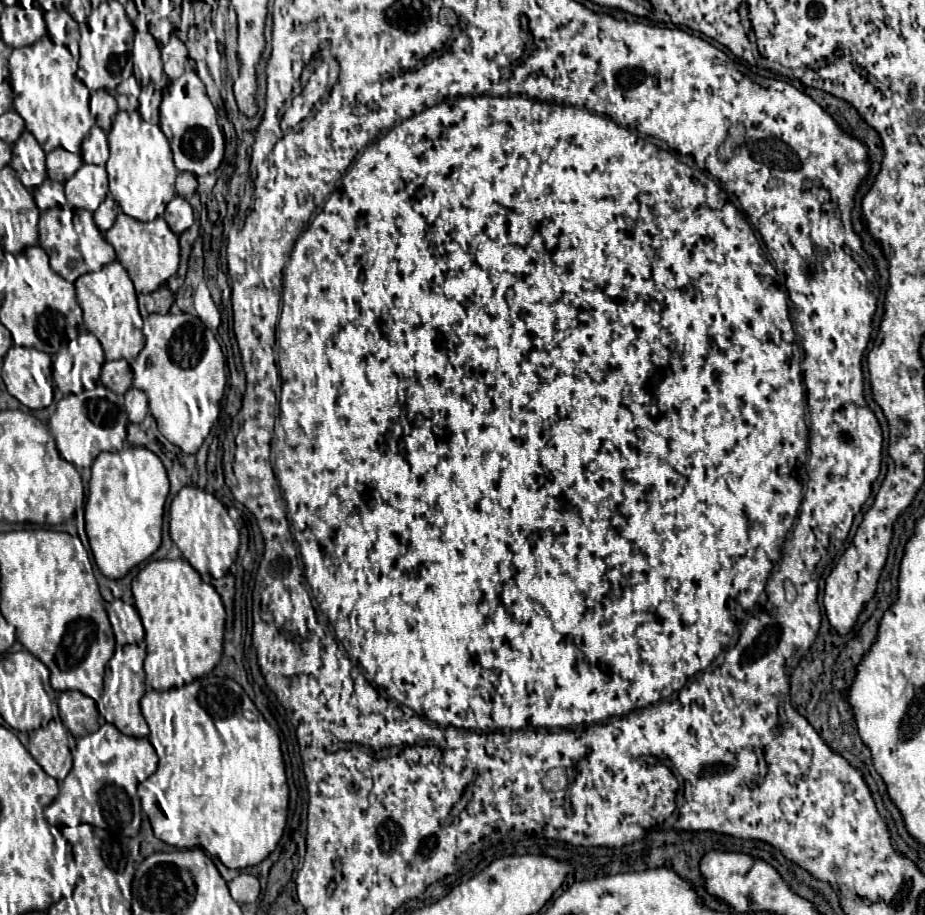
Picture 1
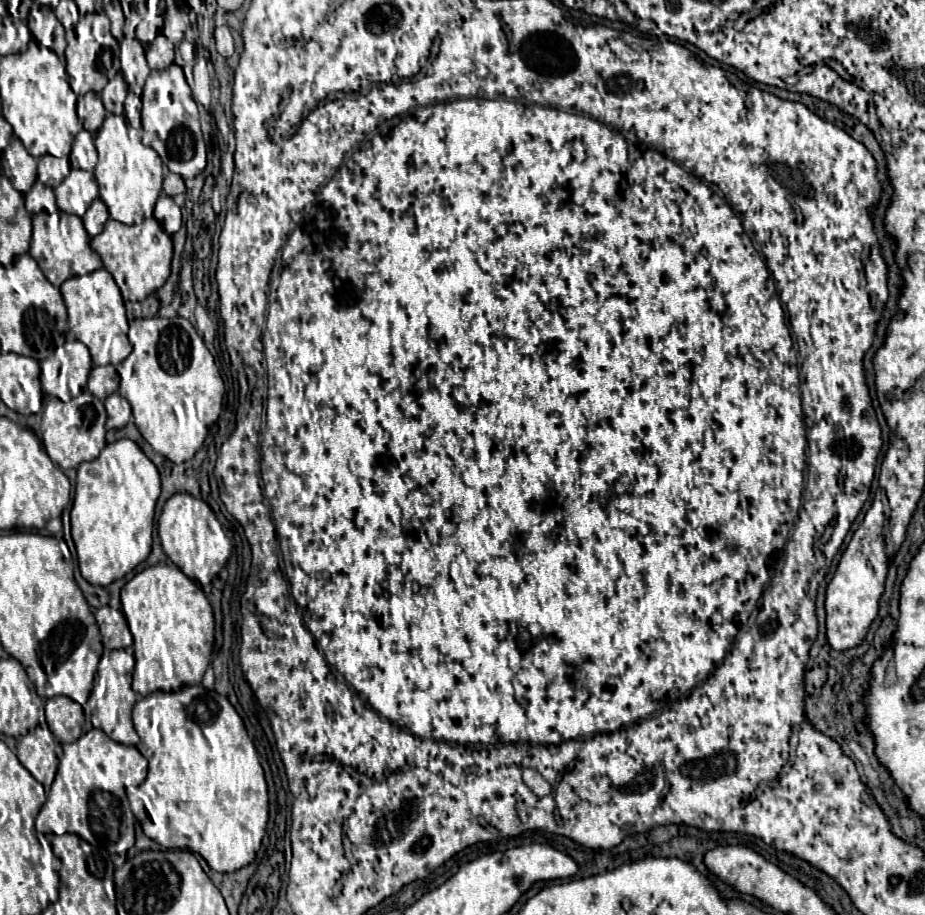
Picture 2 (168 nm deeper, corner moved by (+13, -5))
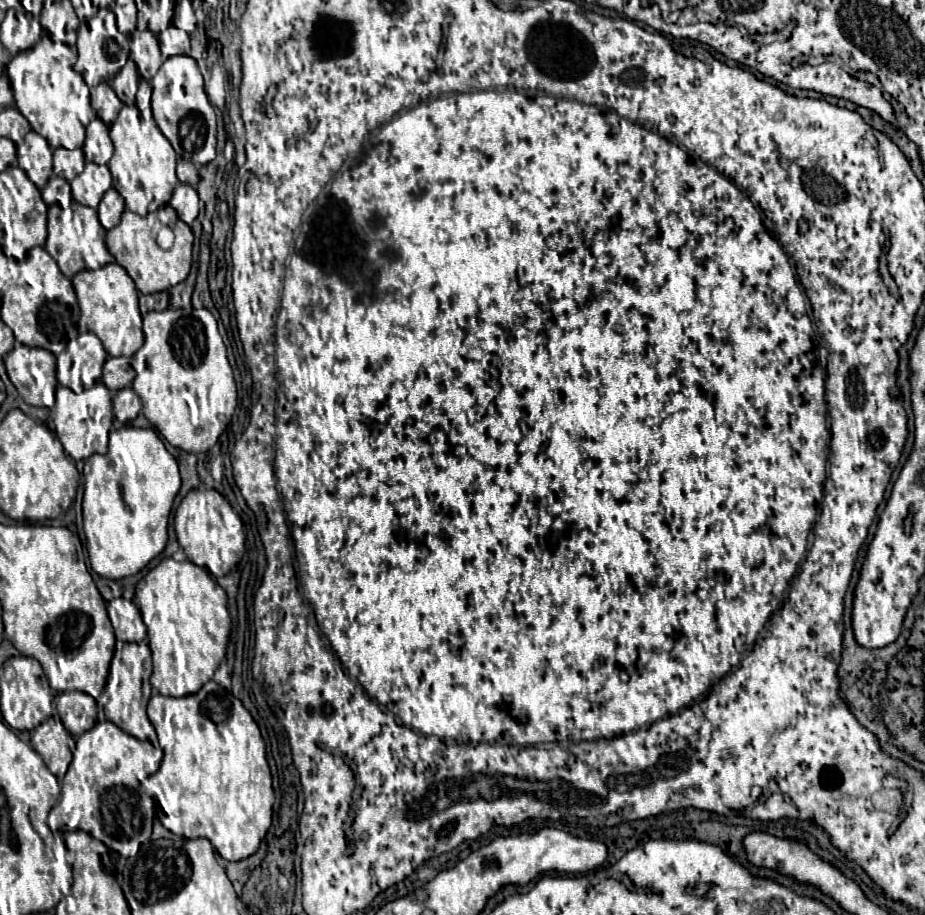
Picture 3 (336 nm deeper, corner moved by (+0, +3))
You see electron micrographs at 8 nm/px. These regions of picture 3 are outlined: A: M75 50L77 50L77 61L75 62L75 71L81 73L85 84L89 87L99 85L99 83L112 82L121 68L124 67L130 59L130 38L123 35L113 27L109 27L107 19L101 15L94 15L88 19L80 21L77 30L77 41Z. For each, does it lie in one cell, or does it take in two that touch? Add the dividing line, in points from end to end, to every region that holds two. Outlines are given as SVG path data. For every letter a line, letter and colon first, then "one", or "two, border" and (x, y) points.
A: one

